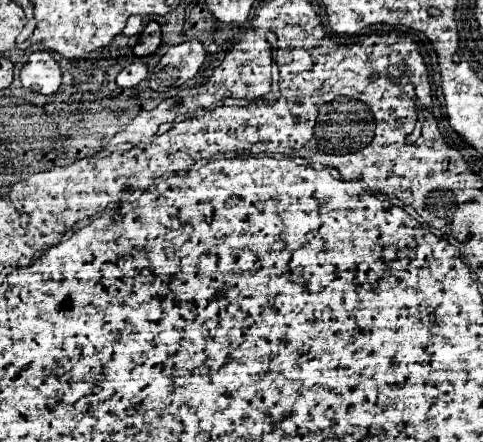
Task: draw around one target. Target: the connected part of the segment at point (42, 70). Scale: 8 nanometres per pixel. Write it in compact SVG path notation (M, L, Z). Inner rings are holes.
M34 52L20 72L20 82L24 88L38 94L54 94L60 88L62 70L50 52Z

